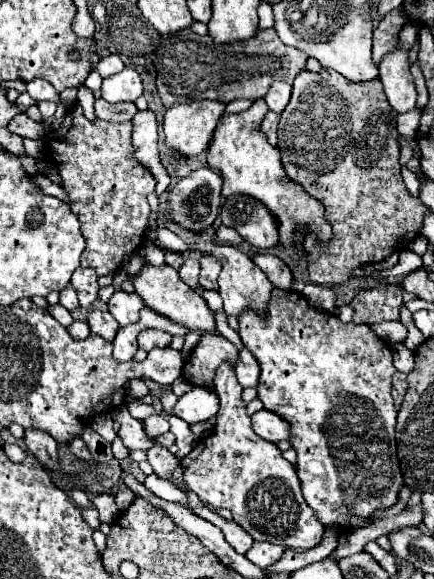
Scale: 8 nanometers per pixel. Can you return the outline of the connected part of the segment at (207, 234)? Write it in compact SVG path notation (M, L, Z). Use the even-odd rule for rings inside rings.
M207 228L205 232L201 232L197 236L195 246L201 252L207 252L207 254L215 256L223 266L223 270L219 274L219 280L217 280L217 284L219 284L217 292L223 298L223 310L229 316L235 316L235 318L239 318L245 310L253 310L255 314L259 314L263 318L267 314L267 302L269 302L271 292L275 290L275 286L269 282L269 278L261 270L257 270L253 260L247 254L243 254L239 248L235 248L235 246L217 246L215 242L217 242L215 228Z

